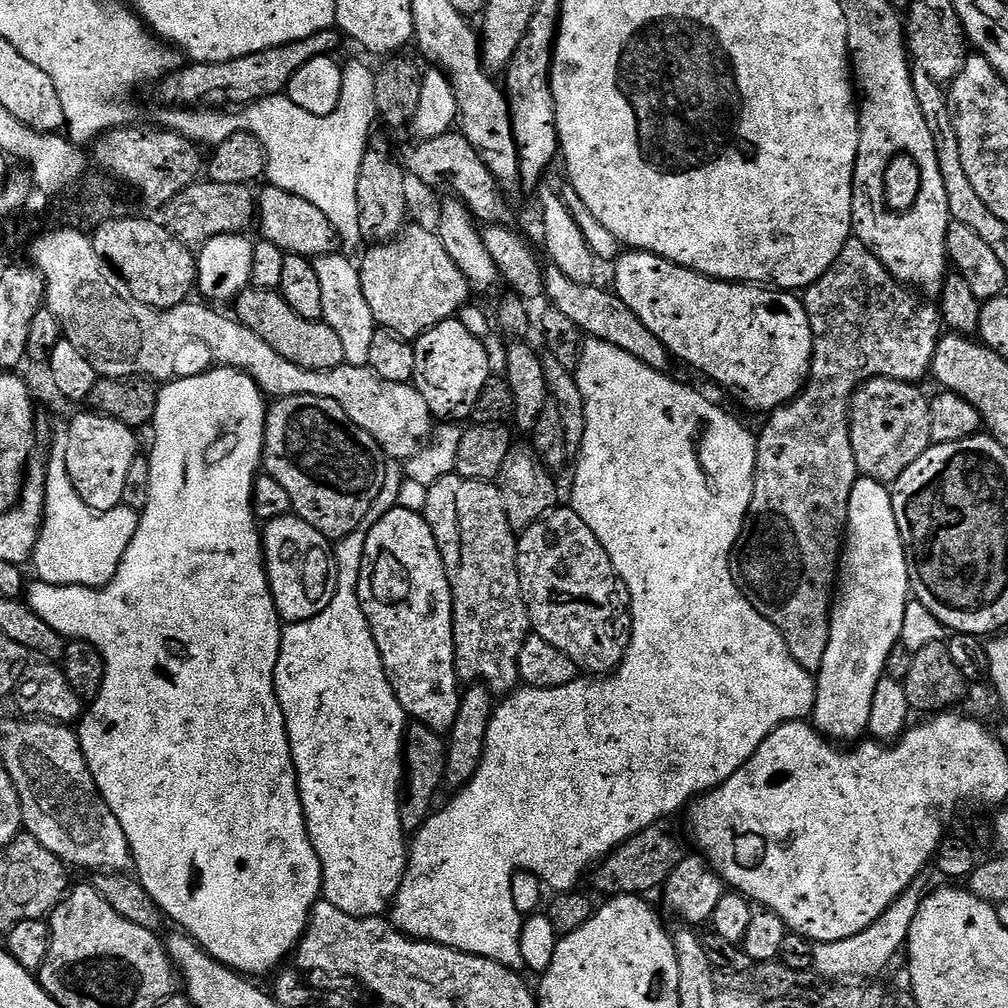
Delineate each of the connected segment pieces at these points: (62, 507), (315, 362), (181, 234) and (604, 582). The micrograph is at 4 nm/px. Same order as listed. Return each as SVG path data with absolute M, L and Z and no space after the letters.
M56 456L56 480L44 476L42 488L42 525L30 561L35 579L46 585L83 588L99 588L107 584L136 533L137 509L117 506L109 512L93 512L74 490L66 464L60 464L60 456Z
M247 289L237 297L237 321L244 325L253 335L266 342L281 360L288 361L300 369L320 372L322 369L335 367L344 362L344 352L339 336L326 323L301 319L281 293L277 291Z
M193 182L185 192L180 192L169 204L164 205L162 215L164 215L164 224L168 227L169 237L175 238L181 245L202 246L215 236L234 236L243 233L245 231L243 228L251 220L253 223L258 200L257 197L252 197L253 189L249 185L200 183Z
M548 514L543 518L534 521L524 531L519 533L516 541L516 575L520 578L520 596L524 605L524 611L528 613L528 623L531 631L535 635L540 636L552 648L553 653L565 656L568 660L573 660L578 667L581 668L584 674L608 674L615 669L616 665L622 659L622 644L616 641L616 624L612 619L616 616L616 604L612 599L616 596L616 588L618 592L618 580L612 571L612 563L608 561L608 555L604 553L604 547L596 541L594 534L588 527L581 522L574 514L567 514L568 516L554 516Z

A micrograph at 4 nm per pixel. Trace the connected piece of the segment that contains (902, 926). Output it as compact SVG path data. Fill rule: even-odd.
M897 902L887 908L866 930L838 942L816 944L811 949L810 961L816 967L817 974L824 980L833 980L830 982L836 986L859 985L871 981L871 976L878 975L899 952L901 955L902 949L909 943L912 913L911 907L907 908L904 902Z

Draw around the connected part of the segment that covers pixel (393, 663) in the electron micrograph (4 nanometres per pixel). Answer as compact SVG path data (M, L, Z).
M395 507L394 510L385 514L376 525L368 532L368 537L362 541L364 557L360 567L360 581L358 582L358 602L362 606L365 618L368 619L368 629L372 631L372 637L376 648L380 652L380 661L384 667L384 673L388 676L388 685L398 698L398 702L404 707L405 713L416 720L432 727L431 731L436 734L448 734L455 722L461 702L461 689L456 689L458 677L456 674L456 648L452 644L452 587L448 584L448 575L444 573L444 563L440 557L440 551L436 549L436 539L430 530L428 523L424 521L423 515L419 512L411 512L402 507Z

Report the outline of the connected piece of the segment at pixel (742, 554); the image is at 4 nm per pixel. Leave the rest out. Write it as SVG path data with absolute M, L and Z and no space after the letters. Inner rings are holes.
M850 240L846 247L840 251L838 258L831 264L830 269L816 283L812 283L802 294L804 309L810 322L812 348L809 360L808 377L797 396L788 401L782 408L767 417L764 429L758 432L756 442L756 477L752 480L752 501L748 507L748 514L736 538L736 544L732 548L732 554L728 558L728 573L732 576L732 583L737 593L748 599L748 604L768 624L773 624L780 631L788 652L804 668L819 669L820 662L826 652L828 641L828 618L830 615L830 597L834 592L834 581L838 576L838 557L842 551L842 513L846 508L848 495L852 493L852 487L856 485L858 473L853 467L852 447L848 441L848 413L850 411L851 396L860 387L877 379L896 380L899 383L916 384L917 381L928 376L931 371L933 357L928 352L928 336L932 336L932 320L941 320L937 305L932 302L920 309L914 318L906 321L906 316L898 304L892 304L896 298L887 292L884 283L889 283L890 277L883 265L873 258L863 246L854 240Z

